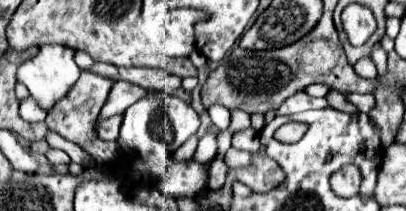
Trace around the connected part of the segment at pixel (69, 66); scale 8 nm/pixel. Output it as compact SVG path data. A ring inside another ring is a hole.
M43 45L37 57L25 61L19 67L17 81L29 89L29 93L33 95L33 99L43 111L49 111L57 101L61 101L69 93L71 85L79 79L79 75L81 75L81 69L73 61L73 49L63 45Z

